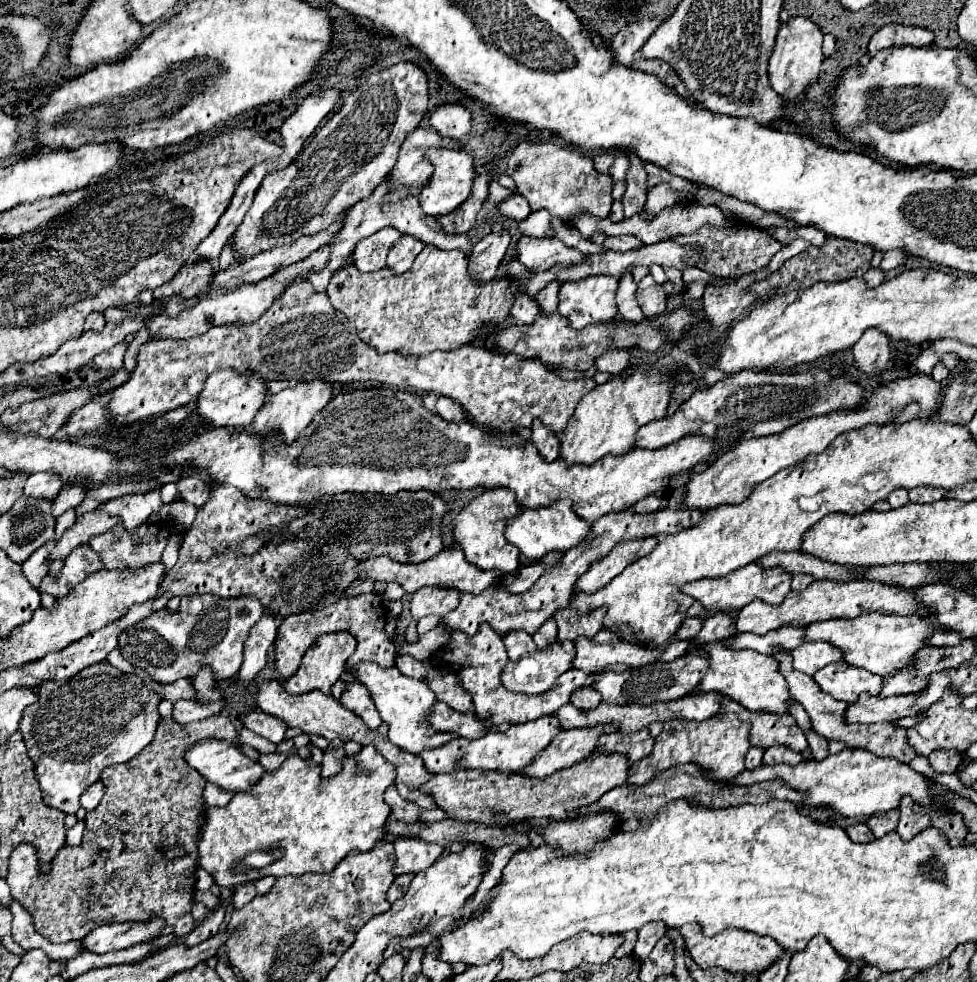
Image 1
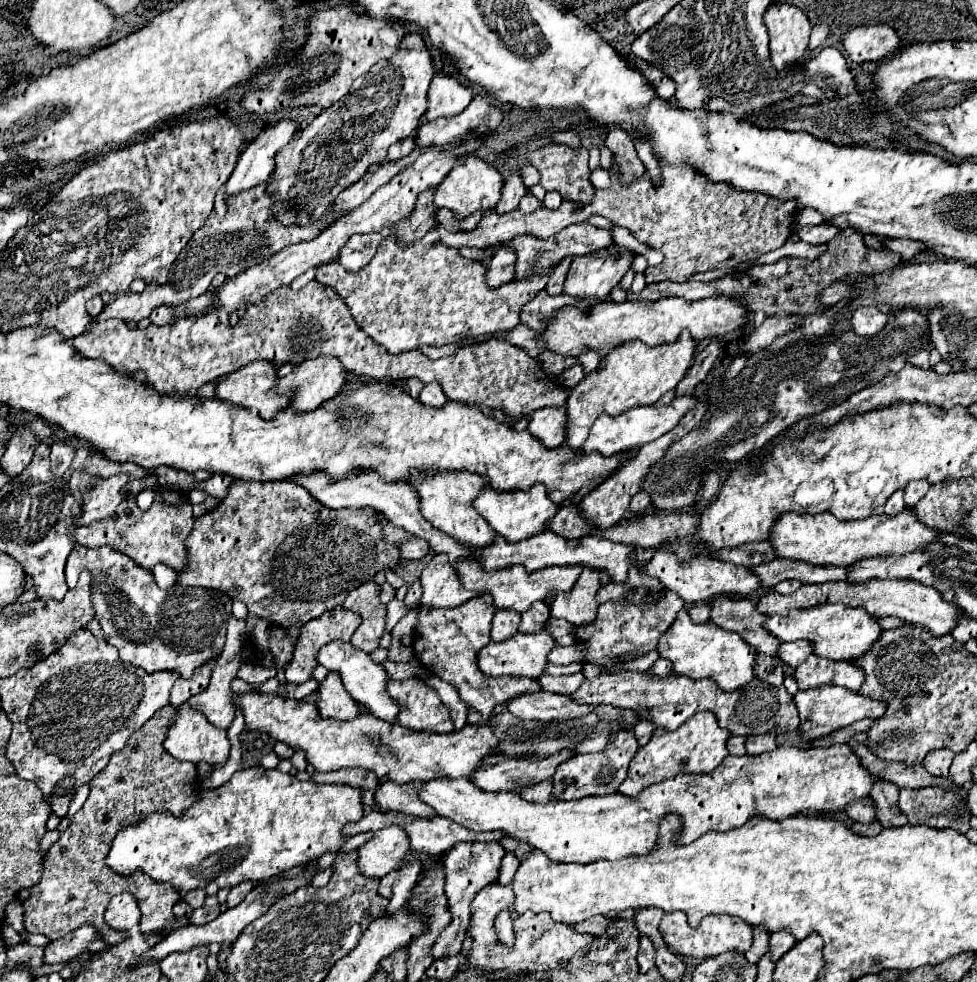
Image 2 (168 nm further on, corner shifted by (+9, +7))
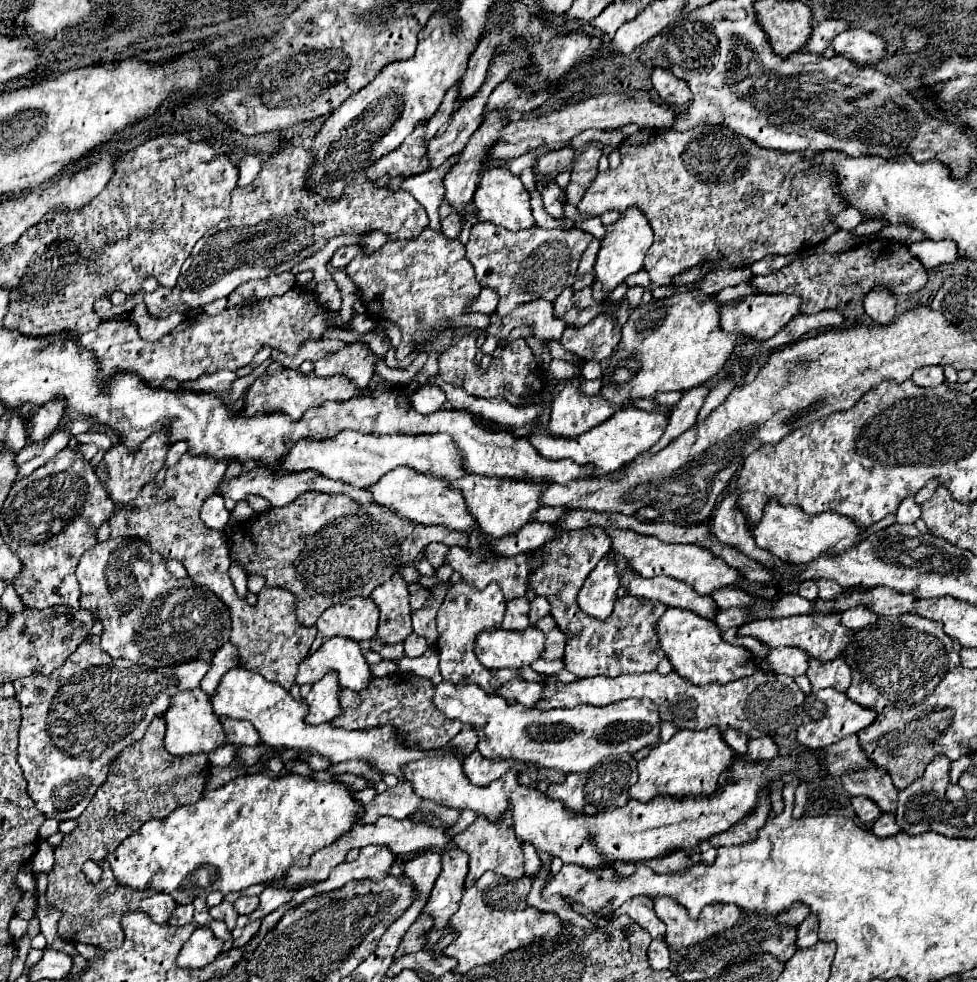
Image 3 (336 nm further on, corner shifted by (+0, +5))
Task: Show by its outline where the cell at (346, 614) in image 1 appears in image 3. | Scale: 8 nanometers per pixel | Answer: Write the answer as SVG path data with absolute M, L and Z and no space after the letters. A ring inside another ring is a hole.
M394 574L388 582L374 588L370 594L380 608L380 628L376 638L386 644L404 642L412 634L412 610L410 610L410 592L408 582L402 574Z

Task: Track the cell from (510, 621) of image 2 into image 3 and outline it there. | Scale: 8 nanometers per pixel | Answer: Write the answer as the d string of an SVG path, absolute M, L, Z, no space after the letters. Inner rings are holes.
M514 598L514 600L510 600L508 608L506 608L506 614L504 614L502 628L504 630L524 630L524 628L528 628L530 626L528 610L530 610L528 598Z

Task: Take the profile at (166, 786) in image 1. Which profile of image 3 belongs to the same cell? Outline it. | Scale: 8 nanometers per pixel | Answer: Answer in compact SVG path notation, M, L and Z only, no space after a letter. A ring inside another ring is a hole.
M156 718L144 738L118 754L118 758L110 764L108 780L98 788L98 794L90 800L86 814L78 818L76 830L70 838L54 848L54 868L48 874L48 900L54 908L62 912L62 920L58 924L58 932L64 940L70 942L84 942L98 946L100 950L108 952L110 948L120 948L124 942L122 930L122 916L132 910L146 912L152 922L166 924L172 910L178 906L170 894L152 892L148 898L134 898L138 896L136 890L126 890L114 882L114 876L108 872L104 858L108 852L116 850L116 846L134 834L144 822L148 820L162 820L168 818L176 808L184 804L194 804L202 798L204 782L208 778L208 754L194 754L194 756L172 756L164 748L164 718ZM94 858L104 874L98 886L92 886L86 876L82 874L82 864Z

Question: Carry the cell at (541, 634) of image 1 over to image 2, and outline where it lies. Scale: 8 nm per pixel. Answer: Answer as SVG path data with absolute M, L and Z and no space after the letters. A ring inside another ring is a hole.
M537 602L533 604L525 614L521 614L521 626L519 626L519 632L543 632L545 630L545 624L549 620L549 608L545 606L545 602Z

